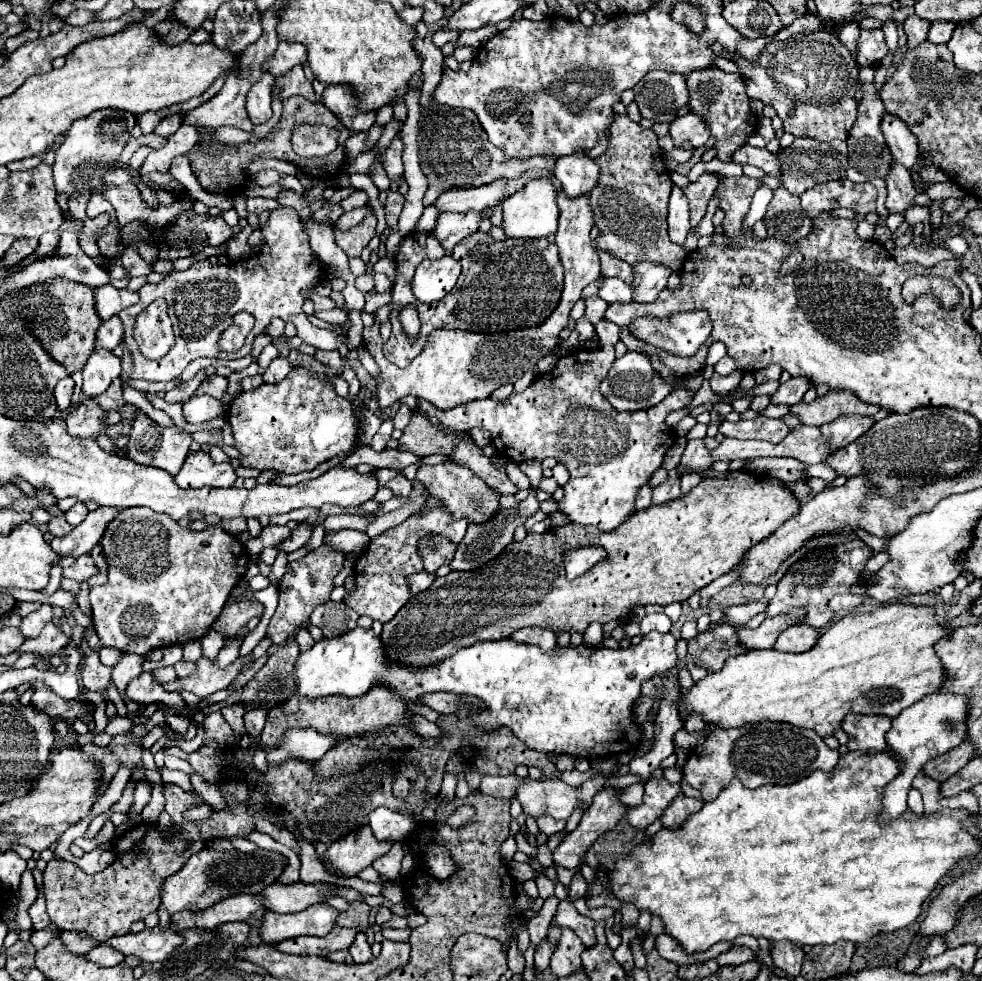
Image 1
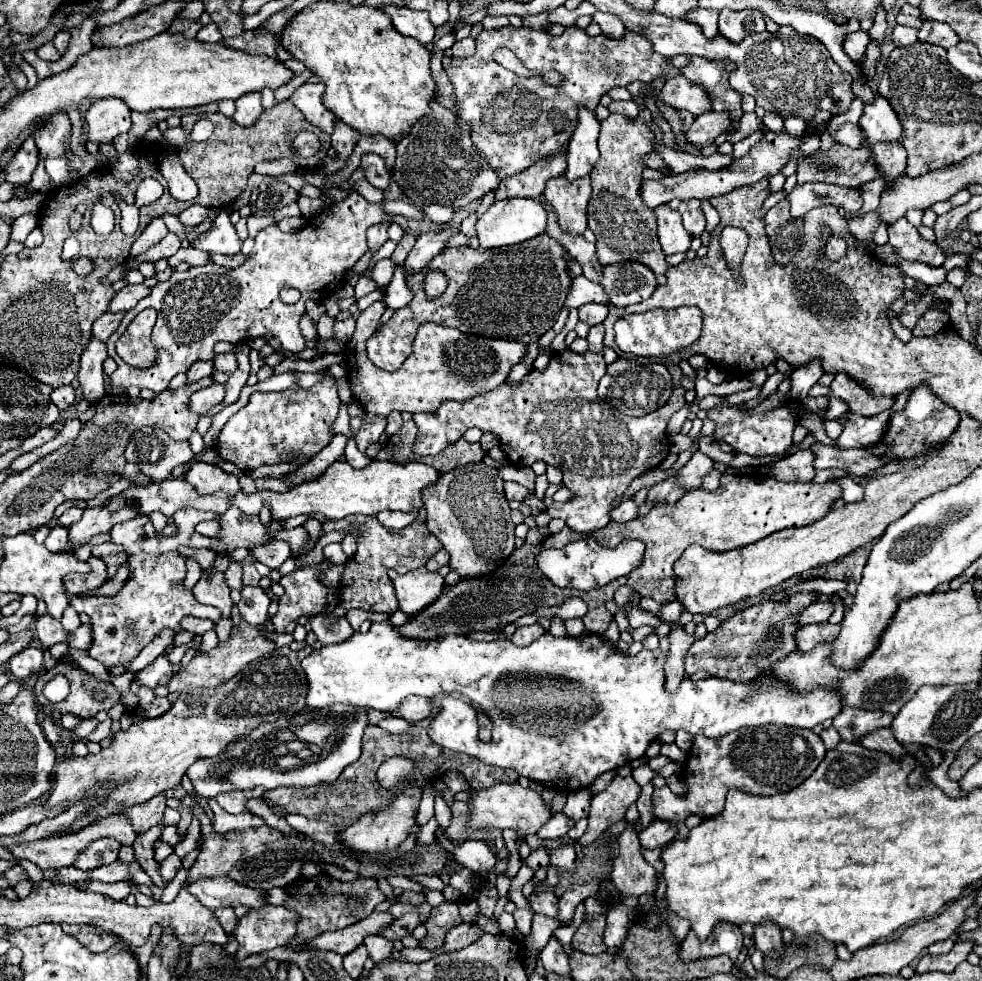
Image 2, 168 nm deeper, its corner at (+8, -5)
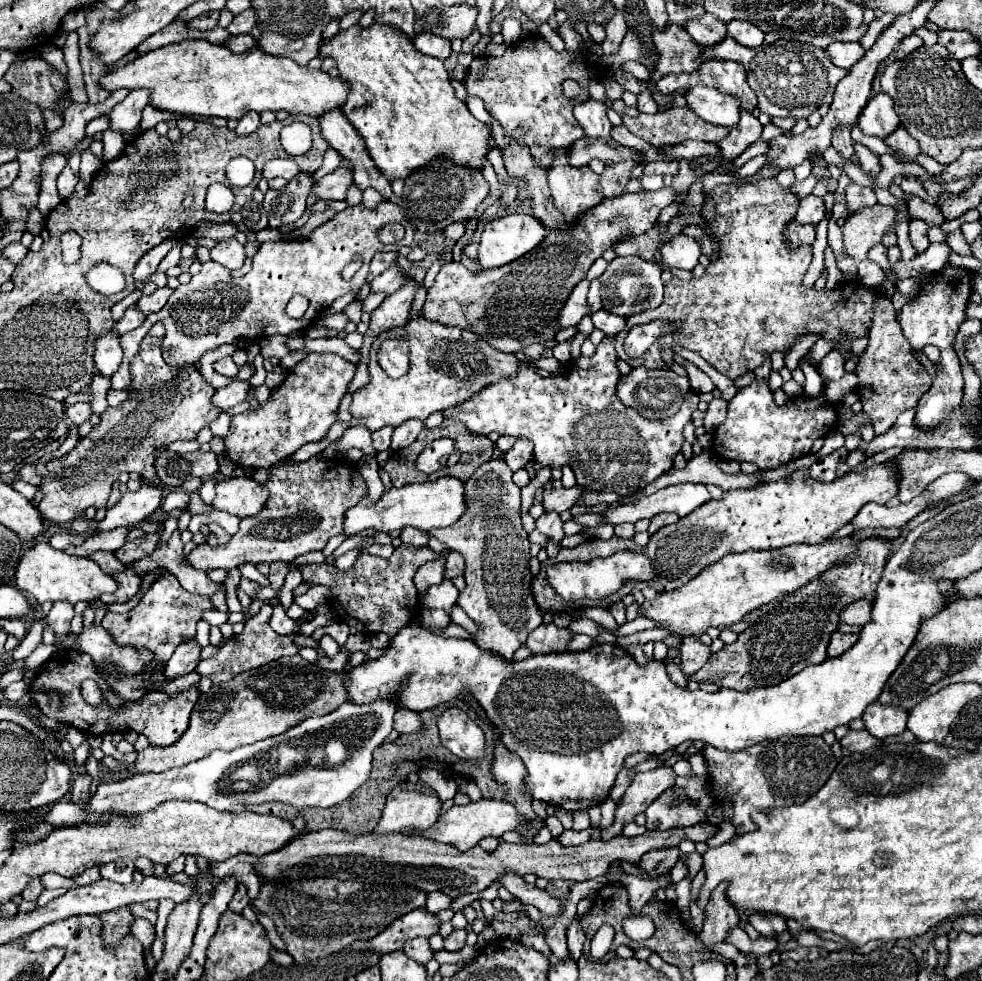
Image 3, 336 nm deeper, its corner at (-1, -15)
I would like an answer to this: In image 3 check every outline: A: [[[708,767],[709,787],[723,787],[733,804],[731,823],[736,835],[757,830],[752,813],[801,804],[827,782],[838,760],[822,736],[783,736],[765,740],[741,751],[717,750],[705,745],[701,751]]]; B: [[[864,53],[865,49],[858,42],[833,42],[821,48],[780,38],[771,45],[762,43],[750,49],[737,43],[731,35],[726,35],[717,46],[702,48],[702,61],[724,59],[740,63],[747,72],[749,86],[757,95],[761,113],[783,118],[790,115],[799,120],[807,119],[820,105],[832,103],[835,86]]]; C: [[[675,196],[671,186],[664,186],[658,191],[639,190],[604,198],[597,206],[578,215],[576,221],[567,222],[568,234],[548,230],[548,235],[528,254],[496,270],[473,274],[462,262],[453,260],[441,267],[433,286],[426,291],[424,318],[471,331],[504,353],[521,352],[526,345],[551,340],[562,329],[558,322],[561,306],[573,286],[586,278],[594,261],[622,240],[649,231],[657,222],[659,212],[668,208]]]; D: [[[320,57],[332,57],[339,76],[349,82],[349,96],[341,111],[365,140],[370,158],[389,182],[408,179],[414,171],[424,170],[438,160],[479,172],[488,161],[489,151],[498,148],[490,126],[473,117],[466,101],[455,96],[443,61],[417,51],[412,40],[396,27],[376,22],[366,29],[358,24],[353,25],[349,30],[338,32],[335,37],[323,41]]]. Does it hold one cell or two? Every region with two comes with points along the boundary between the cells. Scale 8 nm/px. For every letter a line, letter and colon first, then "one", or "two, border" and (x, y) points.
A: one
B: two, border (824, 48), (824, 52), (836, 66), (847, 70)
C: one
D: one

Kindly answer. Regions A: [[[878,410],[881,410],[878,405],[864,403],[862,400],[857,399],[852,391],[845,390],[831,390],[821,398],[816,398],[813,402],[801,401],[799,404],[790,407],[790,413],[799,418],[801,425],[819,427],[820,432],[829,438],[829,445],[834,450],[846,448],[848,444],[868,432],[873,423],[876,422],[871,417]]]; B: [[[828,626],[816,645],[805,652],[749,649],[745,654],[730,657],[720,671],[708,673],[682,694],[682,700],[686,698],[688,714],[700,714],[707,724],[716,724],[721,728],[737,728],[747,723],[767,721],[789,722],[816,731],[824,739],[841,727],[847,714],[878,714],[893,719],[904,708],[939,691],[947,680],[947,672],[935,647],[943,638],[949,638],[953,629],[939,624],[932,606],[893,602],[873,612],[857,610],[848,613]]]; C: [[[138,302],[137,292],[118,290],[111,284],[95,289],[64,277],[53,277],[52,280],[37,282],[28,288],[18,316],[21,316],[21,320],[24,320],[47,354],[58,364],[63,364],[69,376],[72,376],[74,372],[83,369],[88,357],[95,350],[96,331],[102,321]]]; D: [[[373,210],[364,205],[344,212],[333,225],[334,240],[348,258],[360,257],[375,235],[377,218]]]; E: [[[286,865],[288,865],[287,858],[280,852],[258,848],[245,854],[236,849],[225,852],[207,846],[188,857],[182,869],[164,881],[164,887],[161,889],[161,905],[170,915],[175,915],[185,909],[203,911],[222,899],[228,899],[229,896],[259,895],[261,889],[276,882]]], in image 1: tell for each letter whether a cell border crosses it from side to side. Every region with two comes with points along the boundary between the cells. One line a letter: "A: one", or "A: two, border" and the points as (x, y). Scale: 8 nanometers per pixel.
A: two, border (870, 417), (860, 414), (844, 414), (819, 427)
B: one
C: two, border (95, 289), (95, 311), (102, 320)
D: two, border (370, 208), (354, 226), (347, 229), (334, 229)
E: one

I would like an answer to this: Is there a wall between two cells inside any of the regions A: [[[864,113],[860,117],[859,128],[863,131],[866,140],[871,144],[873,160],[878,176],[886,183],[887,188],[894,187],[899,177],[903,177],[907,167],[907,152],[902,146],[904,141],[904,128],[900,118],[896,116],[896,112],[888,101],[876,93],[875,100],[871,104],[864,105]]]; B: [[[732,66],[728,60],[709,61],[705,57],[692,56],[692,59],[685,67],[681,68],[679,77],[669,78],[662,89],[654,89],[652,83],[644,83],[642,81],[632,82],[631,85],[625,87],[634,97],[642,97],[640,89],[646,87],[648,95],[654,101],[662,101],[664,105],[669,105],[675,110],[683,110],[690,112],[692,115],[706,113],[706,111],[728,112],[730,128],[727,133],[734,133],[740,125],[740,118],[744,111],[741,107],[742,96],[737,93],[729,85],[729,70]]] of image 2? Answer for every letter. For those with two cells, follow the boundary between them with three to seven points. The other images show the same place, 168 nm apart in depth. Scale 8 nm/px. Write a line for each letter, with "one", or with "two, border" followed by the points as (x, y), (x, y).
A: two, border (871, 144), (882, 141), (901, 144)
B: two, border (680, 74), (683, 74), (694, 84), (700, 85), (706, 91), (711, 109)

